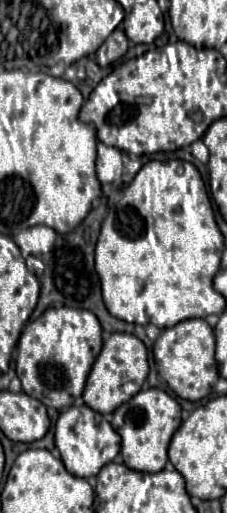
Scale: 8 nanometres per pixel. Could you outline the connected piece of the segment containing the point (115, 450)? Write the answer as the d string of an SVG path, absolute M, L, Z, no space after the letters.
M86 405L70 407L60 413L58 425L54 431L54 441L68 473L84 479L98 475L98 471L106 463L114 461L114 457L120 453L120 435L112 429L112 425L100 413L92 411Z

